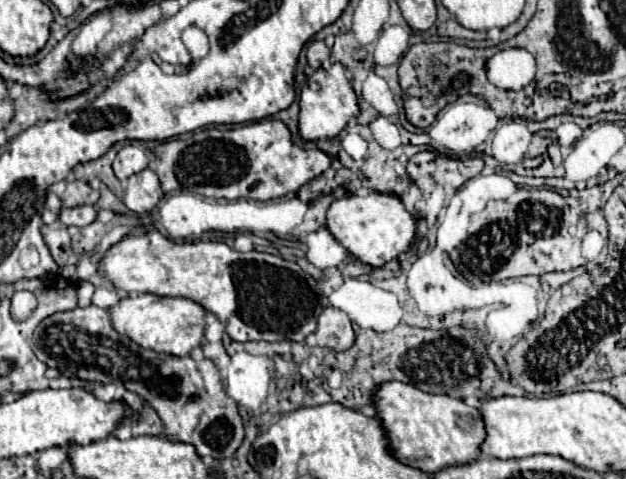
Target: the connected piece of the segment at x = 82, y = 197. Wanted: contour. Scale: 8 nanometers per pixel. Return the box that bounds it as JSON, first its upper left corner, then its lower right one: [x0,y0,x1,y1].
[60,180,100,208]

